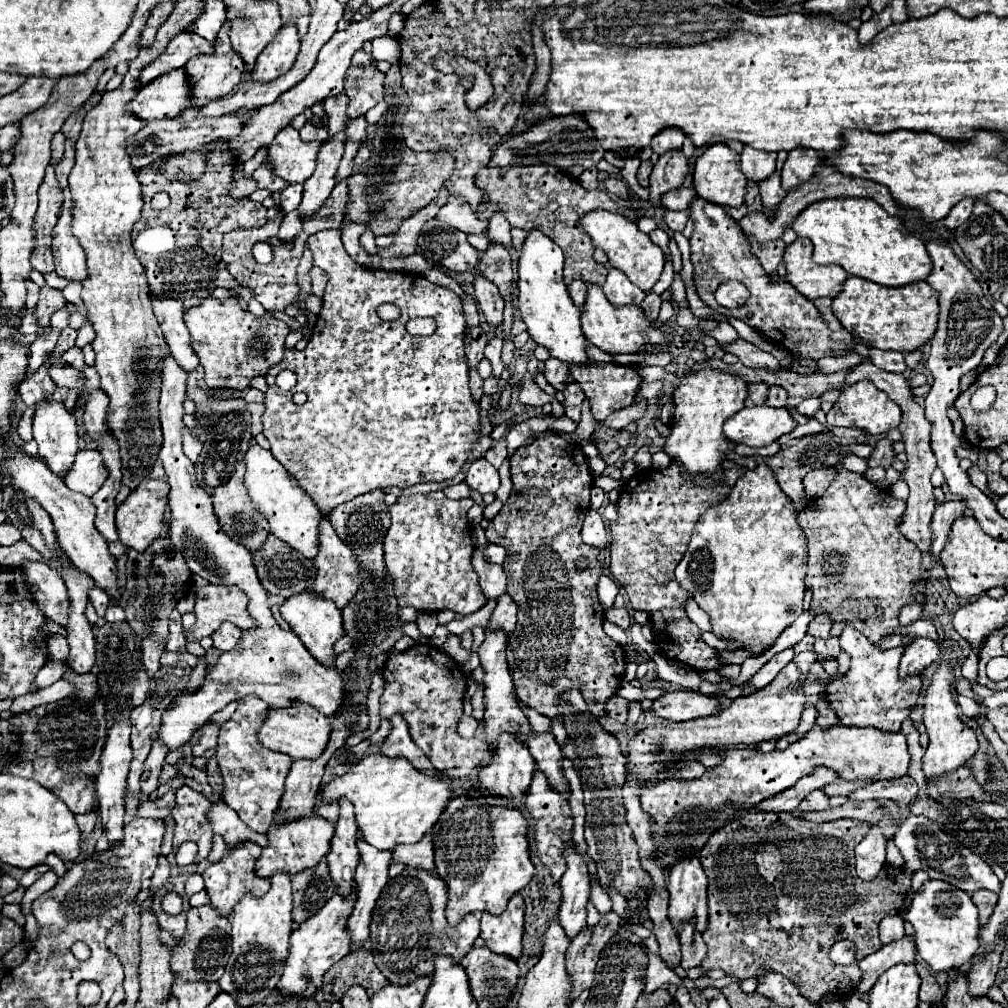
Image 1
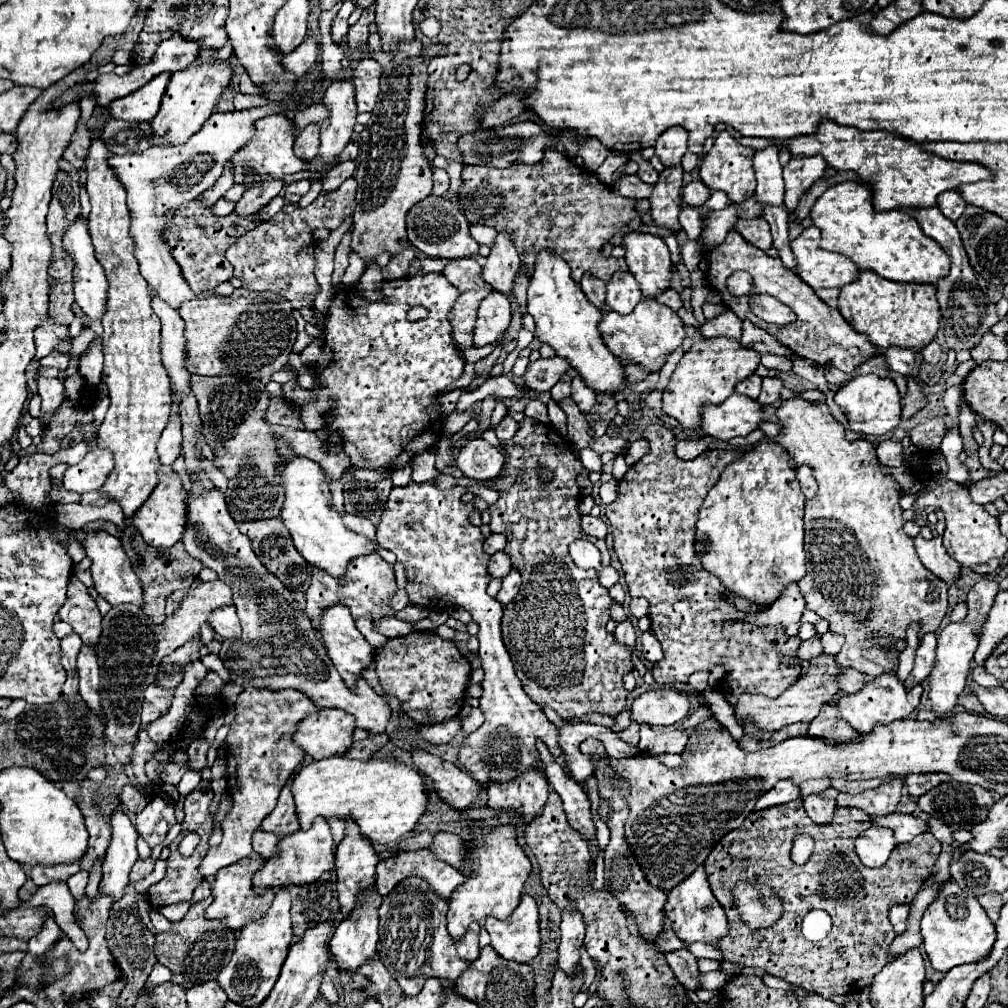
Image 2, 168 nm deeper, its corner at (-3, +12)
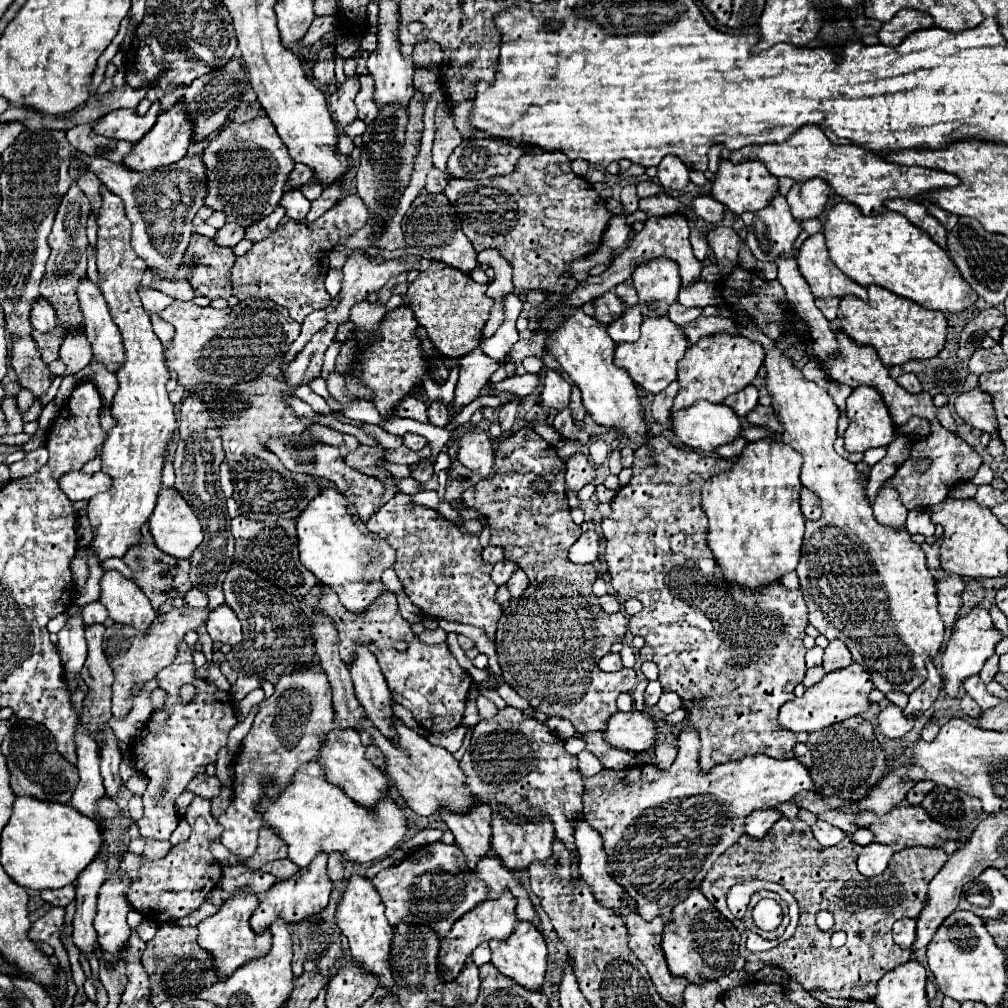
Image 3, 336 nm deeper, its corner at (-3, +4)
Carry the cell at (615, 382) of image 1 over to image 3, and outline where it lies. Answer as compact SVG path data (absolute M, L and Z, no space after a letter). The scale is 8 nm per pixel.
M526 373L522 377L516 375L516 377L508 377L500 383L490 383L490 389L494 393L512 393L512 395L518 395L518 397L526 397L538 387L538 383L540 383L538 375Z

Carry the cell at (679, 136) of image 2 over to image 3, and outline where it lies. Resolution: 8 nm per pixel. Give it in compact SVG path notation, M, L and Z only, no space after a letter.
M666 157L664 163L658 165L658 181L668 191L682 191L690 181L688 167L684 167L678 157Z

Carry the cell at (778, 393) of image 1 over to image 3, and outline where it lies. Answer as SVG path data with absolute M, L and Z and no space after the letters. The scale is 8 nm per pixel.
M756 405L748 415L746 415L748 423L756 425L756 427L766 427L774 433L782 433L782 423L776 419L776 413L772 407L764 407L764 405Z

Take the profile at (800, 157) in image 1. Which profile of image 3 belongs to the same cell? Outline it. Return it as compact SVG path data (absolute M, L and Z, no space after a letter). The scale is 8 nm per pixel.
M812 179L812 181L794 183L794 187L786 195L786 201L792 209L792 215L798 221L816 219L820 217L820 213L828 203L828 193L830 193L830 187L826 181Z

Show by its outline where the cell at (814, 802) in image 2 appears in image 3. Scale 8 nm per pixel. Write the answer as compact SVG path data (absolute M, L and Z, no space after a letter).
M816 821L816 823L812 825L812 833L814 833L816 841L818 841L820 845L824 845L824 847L834 847L834 845L838 845L838 843L846 837L844 831L840 831L838 827L828 825L826 821Z

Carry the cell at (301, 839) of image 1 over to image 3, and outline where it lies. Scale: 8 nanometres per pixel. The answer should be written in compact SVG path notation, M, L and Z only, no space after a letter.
M318 853L318 857L308 867L300 869L300 873L296 873L296 877L276 883L264 895L264 901L254 911L254 915L250 919L252 931L254 933L264 933L276 919L282 919L284 923L294 925L294 923L306 921L310 915L316 915L320 911L324 911L324 907L328 905L328 899L330 899L330 891L332 891L332 881L326 875L326 861L328 861L328 855Z

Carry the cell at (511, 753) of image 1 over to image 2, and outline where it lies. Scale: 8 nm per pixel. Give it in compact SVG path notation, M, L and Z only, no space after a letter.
M540 767L528 769L506 783L488 785L488 807L494 811L516 809L524 815L526 823L540 813L550 793L550 785Z

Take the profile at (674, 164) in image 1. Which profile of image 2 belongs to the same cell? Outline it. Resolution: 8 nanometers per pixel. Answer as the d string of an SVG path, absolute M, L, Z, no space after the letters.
M682 165L666 167L660 173L660 179L654 185L654 191L650 195L652 219L656 221L656 225L666 227L670 231L678 231L680 229L678 211L680 211L680 205L682 205L682 199L680 199L682 175L684 175Z

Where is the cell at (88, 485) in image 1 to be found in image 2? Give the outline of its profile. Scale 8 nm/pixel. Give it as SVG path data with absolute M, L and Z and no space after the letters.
M94 447L86 453L86 457L78 465L72 465L64 471L62 485L64 489L76 491L76 493L96 491L104 485L112 467L114 467L112 453L108 449Z

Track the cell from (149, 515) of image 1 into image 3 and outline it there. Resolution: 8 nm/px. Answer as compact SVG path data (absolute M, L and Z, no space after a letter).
M162 489L160 491L156 509L150 517L150 531L154 535L156 547L172 557L178 557L178 559L190 559L192 553L196 551L196 547L204 539L200 519L196 517L196 513L190 509L190 505L182 499L182 495L176 489Z

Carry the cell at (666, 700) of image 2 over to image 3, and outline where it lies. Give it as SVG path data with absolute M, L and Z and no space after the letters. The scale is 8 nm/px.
M630 711L630 713L614 713L608 719L608 727L604 731L604 741L614 749L624 749L632 753L646 751L654 745L656 725L648 713Z

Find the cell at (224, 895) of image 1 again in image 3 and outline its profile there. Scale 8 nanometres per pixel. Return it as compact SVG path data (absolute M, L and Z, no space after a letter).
M238 891L234 893L232 899L228 899L220 911L208 919L204 919L200 925L198 925L198 945L202 949L206 949L212 959L214 959L214 969L218 973L220 979L226 979L230 977L238 967L246 965L248 961L256 959L256 957L264 957L268 955L270 947L272 947L272 937L270 933L262 933L262 935L256 935L252 933L250 929L250 917L254 913L254 909L258 907L258 897L254 893L248 893L248 891Z

